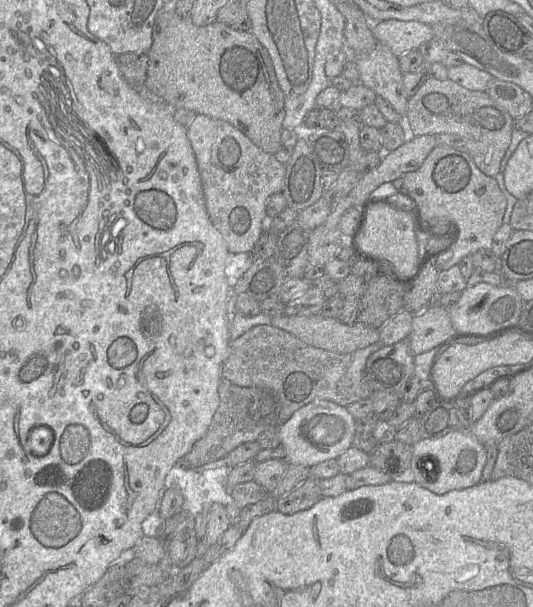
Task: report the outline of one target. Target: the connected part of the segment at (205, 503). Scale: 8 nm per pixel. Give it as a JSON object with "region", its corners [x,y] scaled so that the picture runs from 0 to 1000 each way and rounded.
{"region":[[[338,764],[326,766],[311,786],[313,802],[334,802],[345,819],[343,839],[360,850],[379,843],[392,843],[403,829],[420,835],[439,829],[428,804],[426,766],[366,776]]]}

